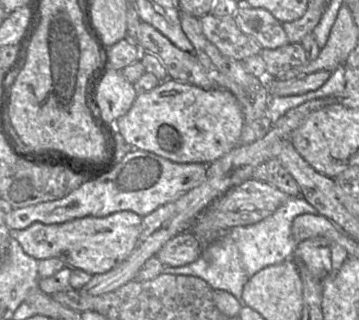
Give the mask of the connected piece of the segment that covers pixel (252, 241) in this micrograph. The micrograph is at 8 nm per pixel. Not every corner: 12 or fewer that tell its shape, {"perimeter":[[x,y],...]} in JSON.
{"perimeter":[[289,197],[260,222],[227,231],[248,279],[293,256],[292,223],[322,216]]}

